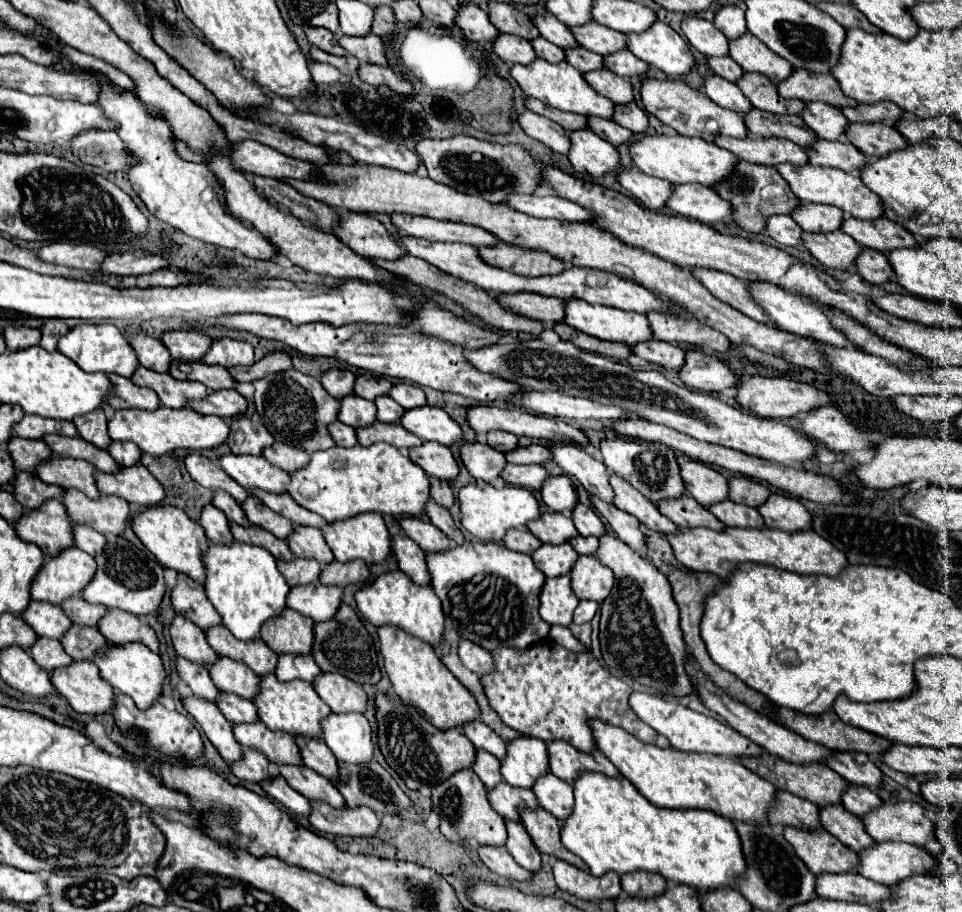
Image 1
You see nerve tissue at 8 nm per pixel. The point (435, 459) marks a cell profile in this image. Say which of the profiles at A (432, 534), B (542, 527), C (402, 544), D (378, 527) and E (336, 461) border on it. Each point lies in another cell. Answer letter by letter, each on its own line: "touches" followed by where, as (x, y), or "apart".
A: apart
B: apart
C: apart
D: apart
E: touches (418, 464)

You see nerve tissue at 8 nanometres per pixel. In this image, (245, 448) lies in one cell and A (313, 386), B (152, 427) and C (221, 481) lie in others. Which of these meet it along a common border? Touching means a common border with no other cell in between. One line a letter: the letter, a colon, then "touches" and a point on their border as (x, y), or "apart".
A: touches (267, 430)
B: touches (229, 434)
C: apart

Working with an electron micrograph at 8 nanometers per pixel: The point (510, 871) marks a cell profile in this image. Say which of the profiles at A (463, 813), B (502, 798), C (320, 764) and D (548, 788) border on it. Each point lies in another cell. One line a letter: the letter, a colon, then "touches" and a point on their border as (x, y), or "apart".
A: touches (490, 846)
B: apart
C: apart
D: apart

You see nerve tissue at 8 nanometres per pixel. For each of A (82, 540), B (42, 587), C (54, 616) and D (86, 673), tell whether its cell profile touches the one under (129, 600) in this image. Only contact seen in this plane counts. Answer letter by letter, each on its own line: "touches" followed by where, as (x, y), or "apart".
A: touches (103, 547)
B: touches (92, 578)
C: apart
D: apart

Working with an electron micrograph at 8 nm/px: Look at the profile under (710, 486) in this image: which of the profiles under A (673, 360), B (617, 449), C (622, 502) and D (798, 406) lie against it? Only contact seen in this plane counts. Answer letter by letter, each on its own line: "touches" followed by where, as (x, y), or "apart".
A: apart
B: touches (682, 477)
C: apart
D: apart

